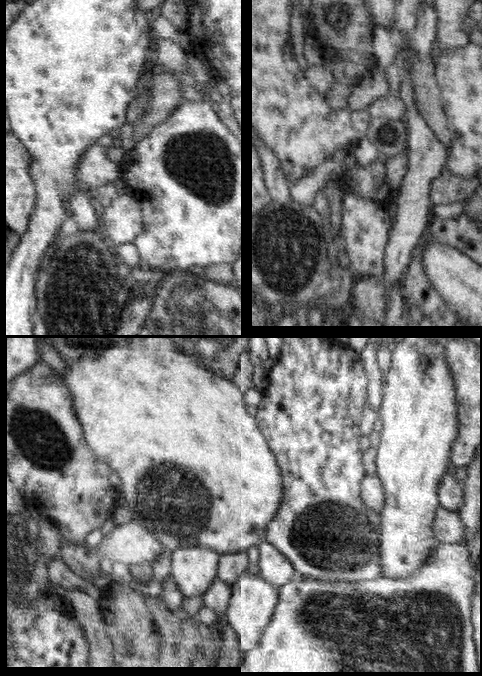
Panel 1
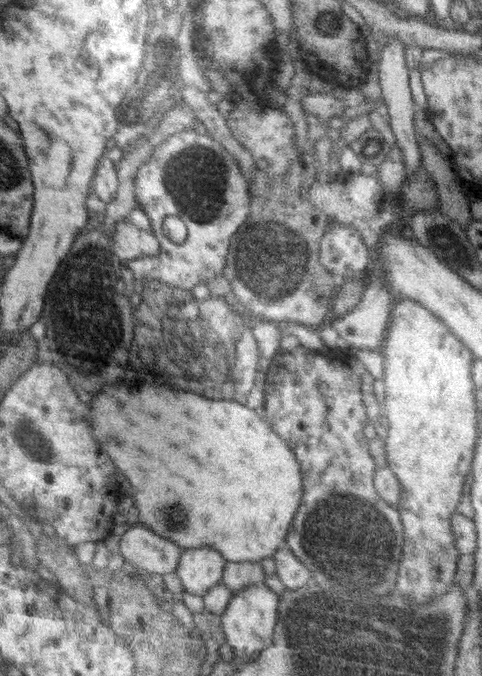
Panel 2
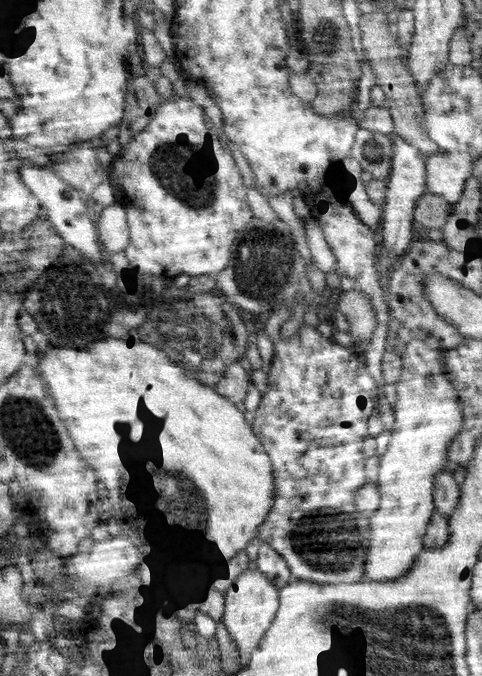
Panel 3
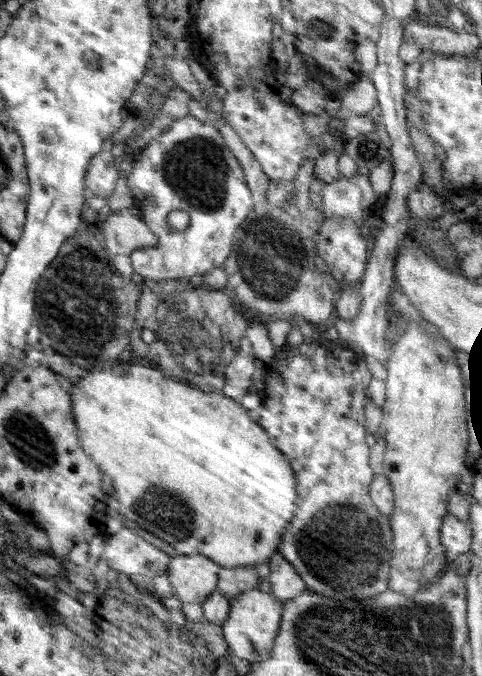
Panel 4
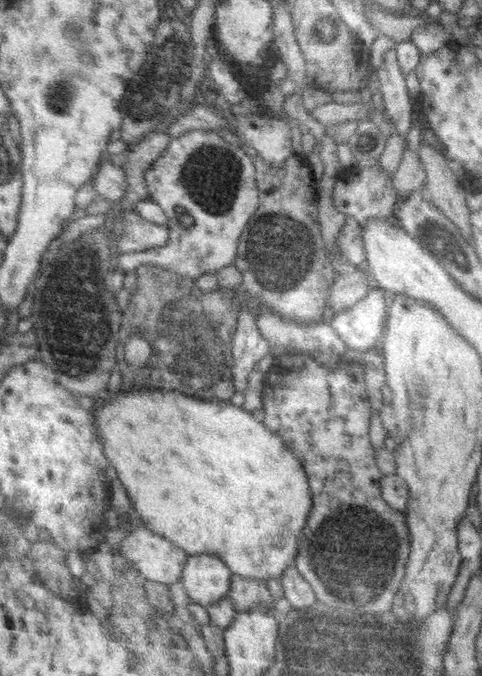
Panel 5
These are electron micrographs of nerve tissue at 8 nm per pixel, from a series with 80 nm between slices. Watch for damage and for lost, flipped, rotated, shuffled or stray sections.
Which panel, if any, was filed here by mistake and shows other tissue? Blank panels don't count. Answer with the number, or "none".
none

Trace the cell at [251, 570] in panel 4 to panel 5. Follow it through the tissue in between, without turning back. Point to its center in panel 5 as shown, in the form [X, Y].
[246, 594]

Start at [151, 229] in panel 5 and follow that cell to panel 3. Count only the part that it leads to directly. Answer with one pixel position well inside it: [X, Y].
[112, 233]

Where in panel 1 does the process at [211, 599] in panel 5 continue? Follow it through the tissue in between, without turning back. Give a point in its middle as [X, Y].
[195, 571]

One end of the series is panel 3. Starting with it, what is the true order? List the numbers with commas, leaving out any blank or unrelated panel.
3, 1, 4, 2, 5

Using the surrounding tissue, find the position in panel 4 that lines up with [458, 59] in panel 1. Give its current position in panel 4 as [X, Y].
[439, 74]

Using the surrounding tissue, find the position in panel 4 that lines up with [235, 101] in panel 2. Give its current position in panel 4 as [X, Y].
[235, 96]

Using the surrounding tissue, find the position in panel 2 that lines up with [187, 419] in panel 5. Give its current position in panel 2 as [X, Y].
[202, 421]

